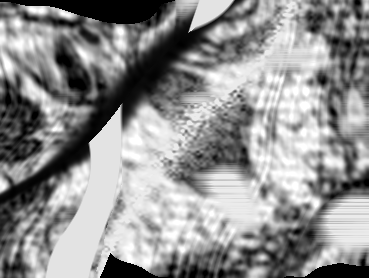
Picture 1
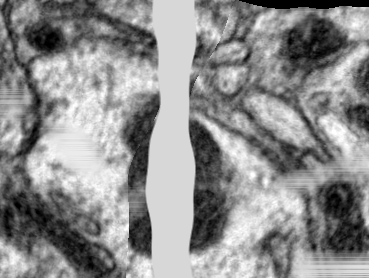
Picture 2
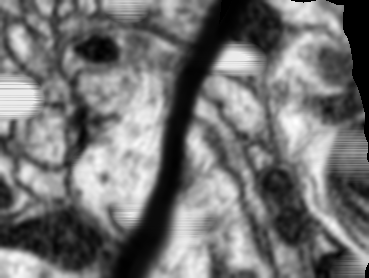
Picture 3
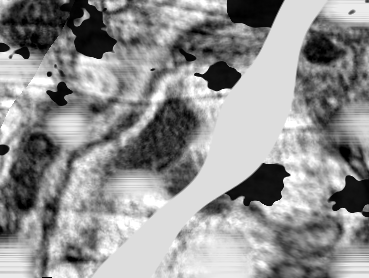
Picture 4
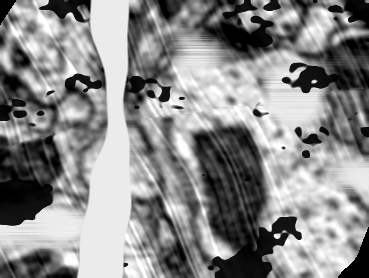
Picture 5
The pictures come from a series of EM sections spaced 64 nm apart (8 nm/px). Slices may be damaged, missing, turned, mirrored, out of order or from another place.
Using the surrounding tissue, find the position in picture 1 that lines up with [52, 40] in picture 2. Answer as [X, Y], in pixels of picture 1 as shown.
[309, 19]

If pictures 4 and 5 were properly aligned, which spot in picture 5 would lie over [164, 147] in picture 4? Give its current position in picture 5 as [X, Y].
[239, 168]

